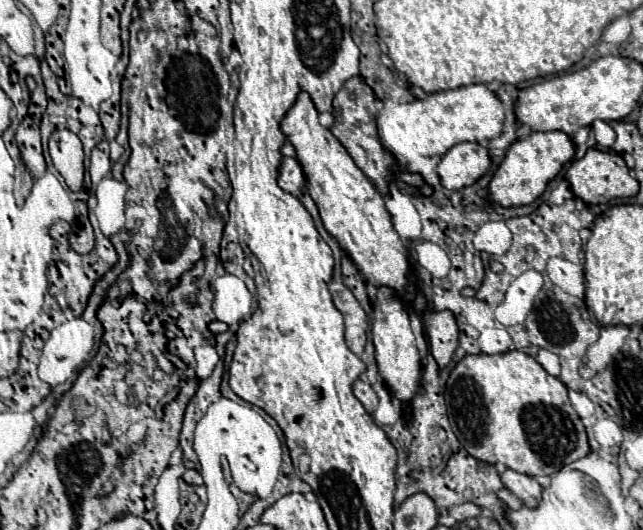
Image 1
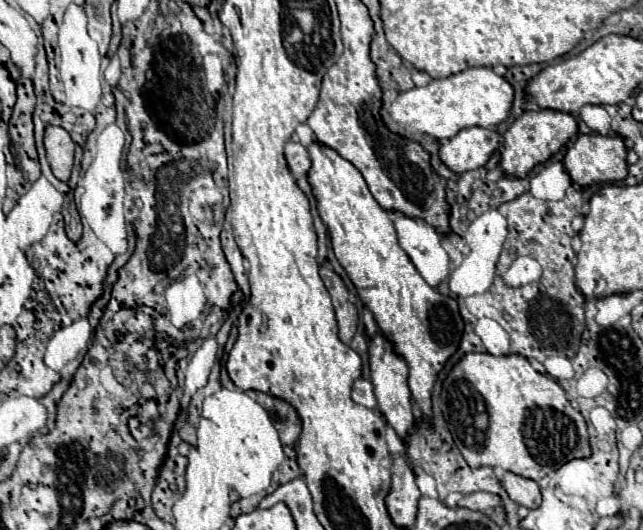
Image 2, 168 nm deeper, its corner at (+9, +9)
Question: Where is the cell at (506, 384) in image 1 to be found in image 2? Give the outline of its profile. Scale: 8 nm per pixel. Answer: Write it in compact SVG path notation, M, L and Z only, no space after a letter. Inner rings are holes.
M465 354L459 364L449 372L441 390L441 412L453 440L471 468L501 466L507 472L539 482L549 472L555 472L563 464L575 458L591 456L587 424L583 416L571 406L565 390L551 378L539 374L529 360L517 354L493 356L493 354Z

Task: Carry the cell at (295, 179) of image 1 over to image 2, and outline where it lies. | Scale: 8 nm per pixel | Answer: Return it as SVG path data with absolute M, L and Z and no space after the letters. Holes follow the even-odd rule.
M287 142L285 146L285 158L287 158L287 164L291 168L291 172L299 178L299 176L305 176L311 168L311 158L309 158L309 150L299 144L299 142Z

